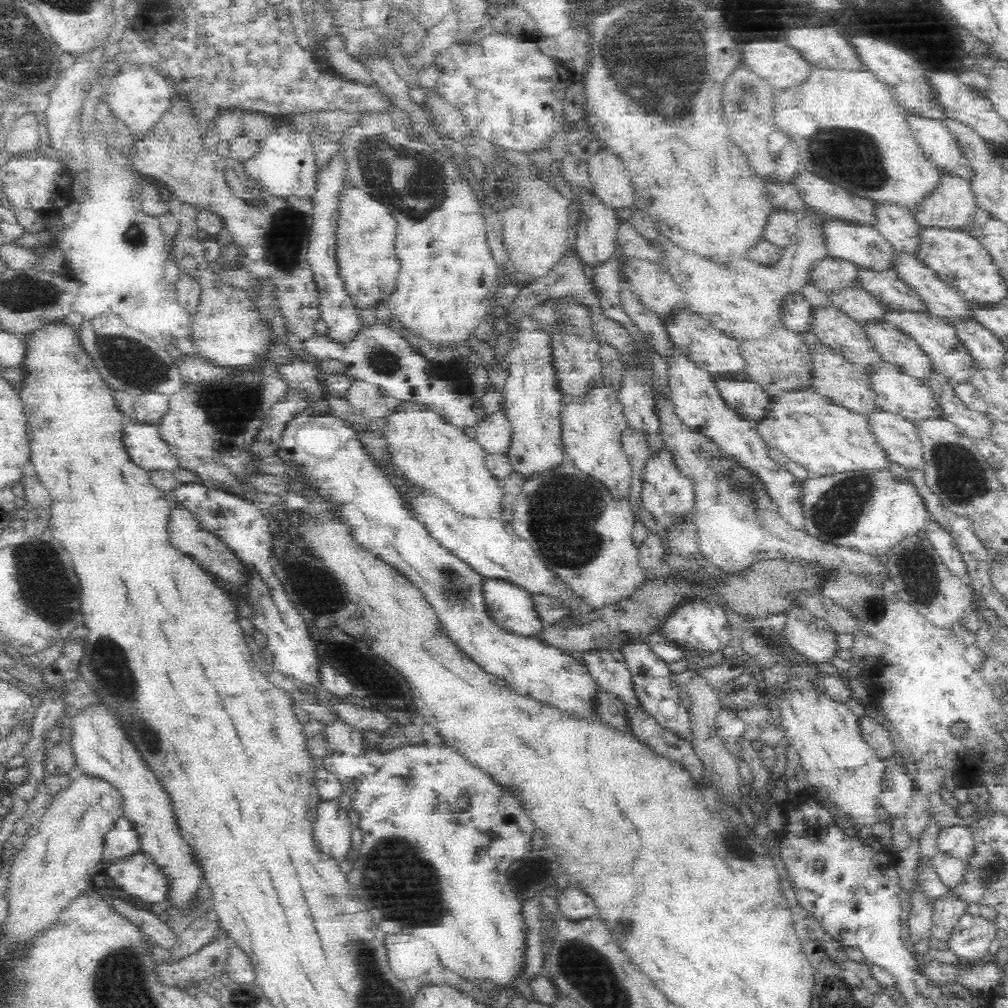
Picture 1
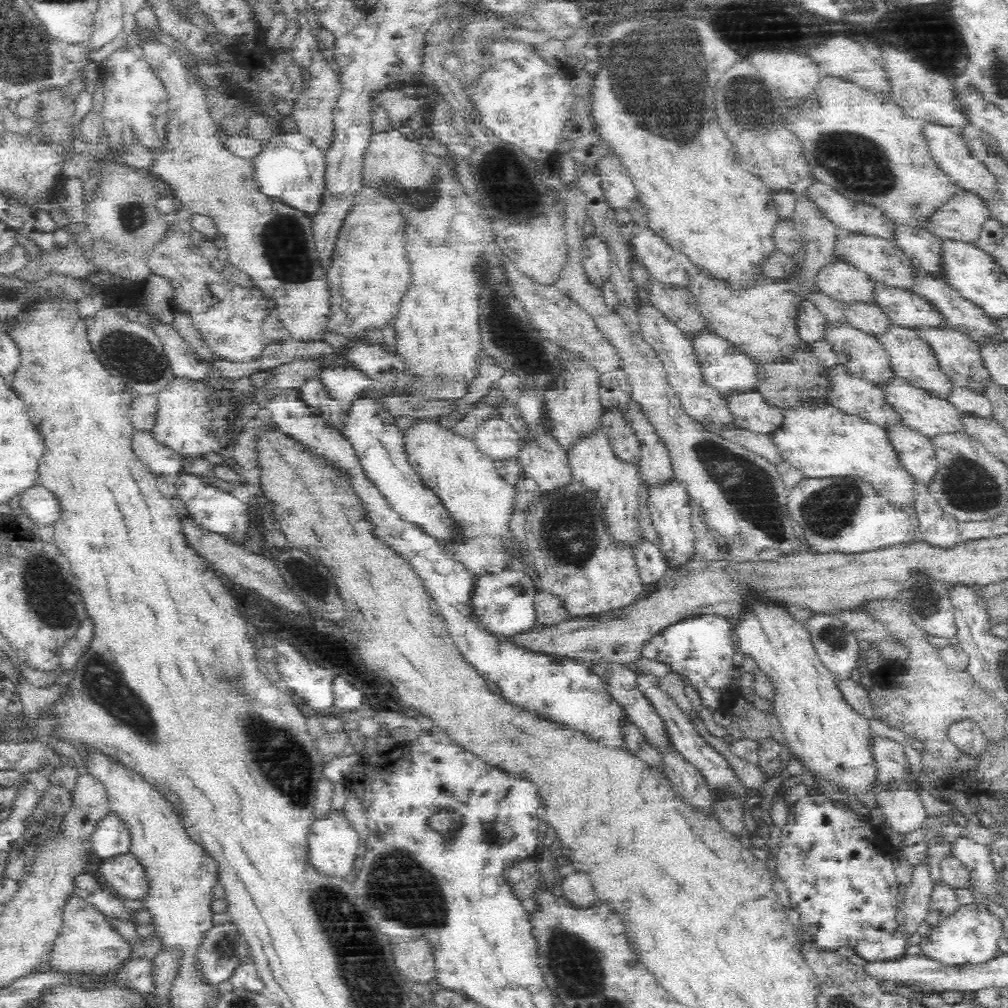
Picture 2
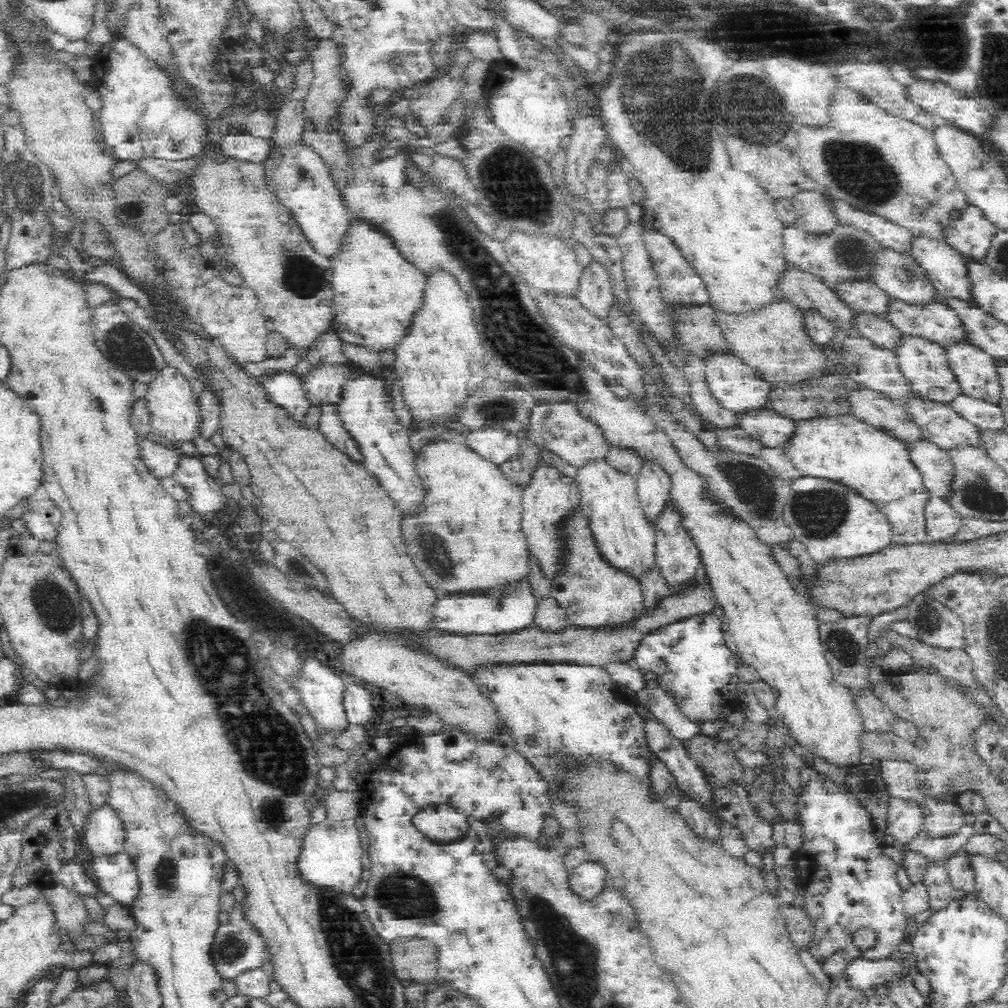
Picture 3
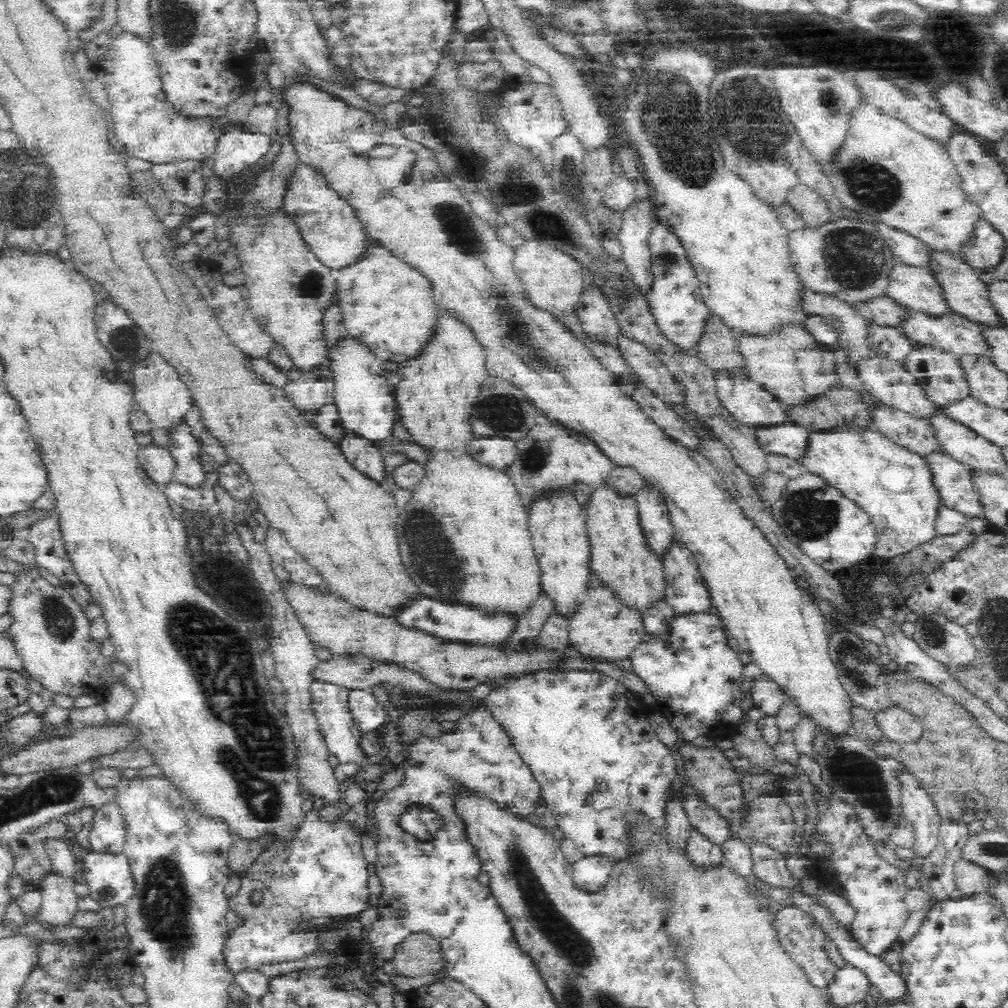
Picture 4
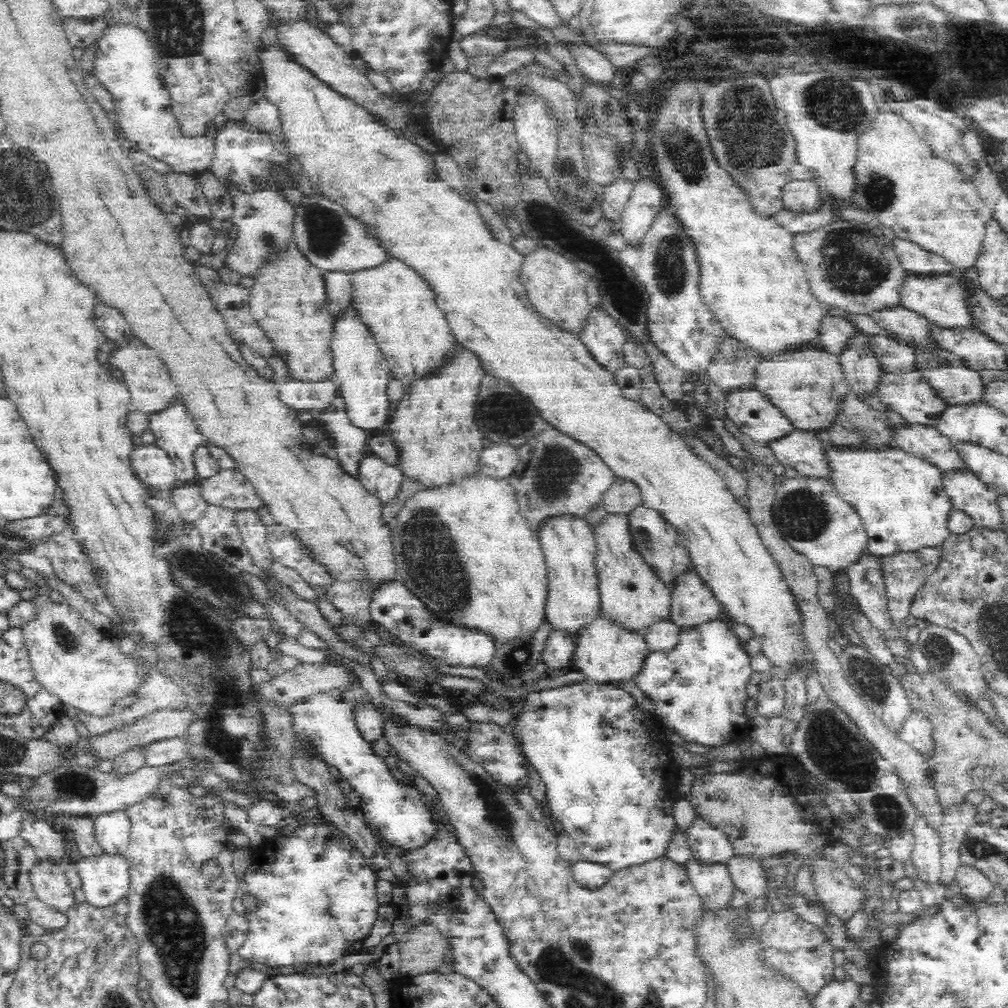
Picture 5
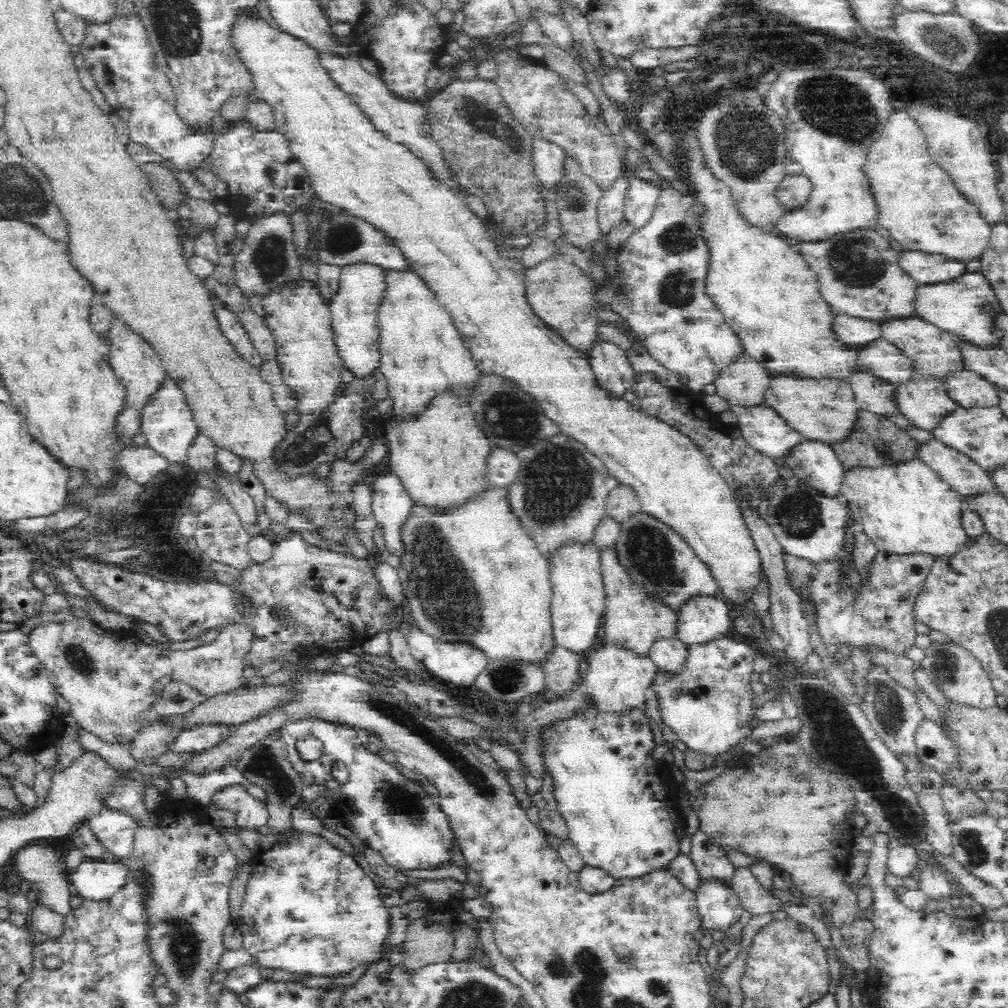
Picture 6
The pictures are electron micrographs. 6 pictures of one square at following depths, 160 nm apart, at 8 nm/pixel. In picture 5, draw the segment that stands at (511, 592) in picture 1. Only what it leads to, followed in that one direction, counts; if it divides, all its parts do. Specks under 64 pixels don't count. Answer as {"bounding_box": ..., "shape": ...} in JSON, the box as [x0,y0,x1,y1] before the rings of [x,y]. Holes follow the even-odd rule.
{"bounding_box":[371,579,496,668],"shape":[[[400,579],[382,584],[371,596],[371,620],[382,624],[392,635],[400,637],[408,645],[436,657],[445,664],[464,667],[484,668],[489,666],[496,647],[494,637],[488,631],[475,627],[461,626],[459,623],[444,621],[438,614],[434,614],[422,599],[406,588]]]}

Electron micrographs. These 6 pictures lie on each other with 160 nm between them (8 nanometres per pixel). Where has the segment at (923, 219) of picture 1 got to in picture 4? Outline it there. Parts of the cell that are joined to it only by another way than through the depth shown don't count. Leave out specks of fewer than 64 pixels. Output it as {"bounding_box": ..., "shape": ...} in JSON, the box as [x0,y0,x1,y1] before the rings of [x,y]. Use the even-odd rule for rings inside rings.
{"bounding_box":[961,218,1004,271],"shape":[[[980,218],[972,227],[971,237],[961,244],[961,254],[977,271],[991,271],[998,264],[1004,245],[1002,233]]]}

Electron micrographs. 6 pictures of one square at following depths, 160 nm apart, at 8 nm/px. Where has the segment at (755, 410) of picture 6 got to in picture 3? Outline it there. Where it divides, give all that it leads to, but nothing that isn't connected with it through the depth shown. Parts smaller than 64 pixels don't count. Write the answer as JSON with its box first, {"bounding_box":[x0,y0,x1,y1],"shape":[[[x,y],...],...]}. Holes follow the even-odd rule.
{"bounding_box":[704,351,770,414],"shape":[[[718,351],[709,354],[704,360],[704,375],[710,393],[719,402],[723,409],[740,414],[746,410],[758,410],[768,408],[768,394],[770,384],[763,380],[756,368],[751,368],[740,358],[728,351]]]}

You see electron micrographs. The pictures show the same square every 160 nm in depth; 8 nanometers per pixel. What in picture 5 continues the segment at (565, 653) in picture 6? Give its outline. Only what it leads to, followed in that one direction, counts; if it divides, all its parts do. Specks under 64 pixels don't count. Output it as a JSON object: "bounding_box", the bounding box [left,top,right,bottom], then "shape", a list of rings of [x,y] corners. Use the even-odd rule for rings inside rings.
{"bounding_box":[540,629,576,674],"shape":[[[553,629],[545,639],[540,663],[546,666],[547,674],[565,673],[572,666],[576,636]]]}

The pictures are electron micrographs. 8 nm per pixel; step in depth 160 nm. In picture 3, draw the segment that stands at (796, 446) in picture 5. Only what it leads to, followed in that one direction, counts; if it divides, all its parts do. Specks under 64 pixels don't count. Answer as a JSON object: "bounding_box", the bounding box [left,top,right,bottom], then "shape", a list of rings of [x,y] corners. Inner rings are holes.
{"bounding_box":[734,407,794,448],"shape":[[[770,407],[734,414],[738,426],[766,447],[781,448],[794,430],[794,421],[777,414]]]}

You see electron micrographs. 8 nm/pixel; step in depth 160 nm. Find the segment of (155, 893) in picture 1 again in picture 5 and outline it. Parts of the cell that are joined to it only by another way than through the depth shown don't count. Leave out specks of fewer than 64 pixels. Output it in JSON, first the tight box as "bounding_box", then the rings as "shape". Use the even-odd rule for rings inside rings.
{"bounding_box":[76,853,130,908],"shape":[[[102,853],[84,857],[76,866],[88,905],[109,908],[127,898],[130,874],[124,855]]]}

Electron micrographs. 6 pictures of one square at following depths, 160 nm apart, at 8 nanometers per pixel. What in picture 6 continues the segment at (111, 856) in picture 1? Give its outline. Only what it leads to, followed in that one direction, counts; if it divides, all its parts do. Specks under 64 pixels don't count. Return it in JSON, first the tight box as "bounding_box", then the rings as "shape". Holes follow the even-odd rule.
{"bounding_box":[88,810,137,860],"shape":[[[102,810],[88,822],[91,832],[94,832],[98,841],[114,859],[122,860],[131,854],[137,828],[133,817],[118,810]]]}

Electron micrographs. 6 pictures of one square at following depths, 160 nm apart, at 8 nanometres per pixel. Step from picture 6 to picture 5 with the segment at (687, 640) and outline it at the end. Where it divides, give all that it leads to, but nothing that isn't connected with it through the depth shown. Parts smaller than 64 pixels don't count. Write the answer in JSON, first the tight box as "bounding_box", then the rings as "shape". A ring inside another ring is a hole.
{"bounding_box":[669,566,722,627],"shape":[[[689,566],[675,578],[671,586],[669,618],[678,627],[696,626],[722,618],[719,602],[709,586],[700,578],[694,566]]]}

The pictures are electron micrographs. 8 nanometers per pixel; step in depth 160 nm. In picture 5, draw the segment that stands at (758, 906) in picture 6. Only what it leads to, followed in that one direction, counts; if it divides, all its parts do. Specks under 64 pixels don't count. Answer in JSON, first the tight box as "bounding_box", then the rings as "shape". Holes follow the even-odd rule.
{"bounding_box":[727,855,767,899],"shape":[[[734,855],[728,860],[727,870],[736,890],[752,899],[765,896],[767,881],[759,861],[748,856]]]}

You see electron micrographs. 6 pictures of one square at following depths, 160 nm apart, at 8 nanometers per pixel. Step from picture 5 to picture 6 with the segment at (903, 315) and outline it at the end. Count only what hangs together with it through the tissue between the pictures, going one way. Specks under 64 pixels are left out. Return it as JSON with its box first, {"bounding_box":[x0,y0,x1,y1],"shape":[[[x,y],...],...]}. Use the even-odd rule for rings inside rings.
{"bounding_box":[878,316,964,380],"shape":[[[918,316],[891,318],[878,322],[878,326],[881,336],[910,358],[912,367],[914,367],[914,375],[932,376],[941,380],[944,376],[950,376],[952,372],[964,370],[962,353],[960,353],[960,342],[963,340],[934,326],[926,319]]]}

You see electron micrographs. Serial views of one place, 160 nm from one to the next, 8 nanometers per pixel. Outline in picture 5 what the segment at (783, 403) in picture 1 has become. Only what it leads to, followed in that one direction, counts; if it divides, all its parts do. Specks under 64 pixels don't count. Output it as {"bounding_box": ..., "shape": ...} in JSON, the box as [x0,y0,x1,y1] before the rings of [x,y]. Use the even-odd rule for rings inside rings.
{"bounding_box":[822,444,953,559],"shape":[[[822,444],[823,459],[829,470],[829,482],[840,498],[849,502],[860,515],[868,535],[867,551],[878,559],[915,551],[922,547],[940,547],[951,535],[947,529],[949,512],[953,509],[948,494],[941,486],[941,470],[923,458],[908,454],[905,450],[888,444],[876,445],[826,445]]]}

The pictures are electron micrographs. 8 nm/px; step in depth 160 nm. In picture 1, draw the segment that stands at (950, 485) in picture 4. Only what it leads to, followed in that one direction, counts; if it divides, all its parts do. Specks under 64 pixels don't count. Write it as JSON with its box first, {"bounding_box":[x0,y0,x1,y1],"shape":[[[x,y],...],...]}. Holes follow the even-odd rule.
{"bounding_box":[865,406,923,469],"shape":[[[878,406],[865,414],[872,427],[878,446],[885,451],[890,464],[923,469],[919,439],[915,438],[916,426],[904,416],[884,411]]]}

